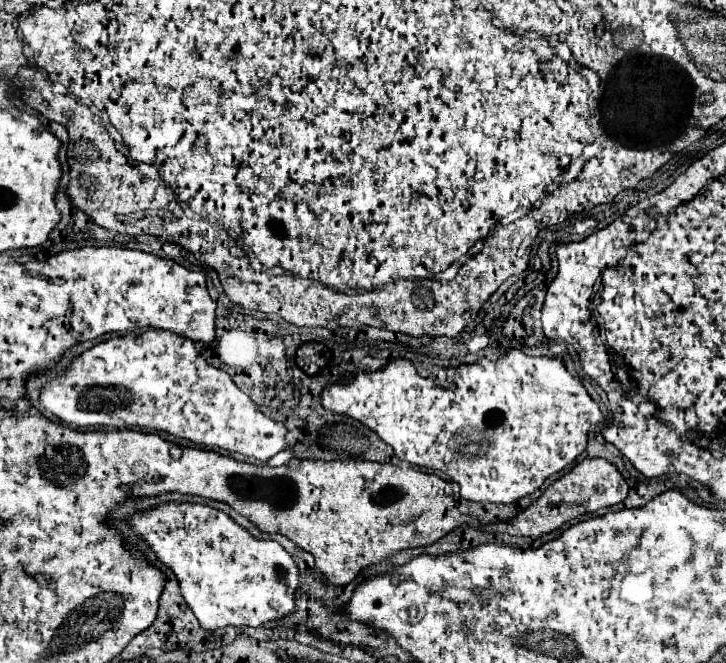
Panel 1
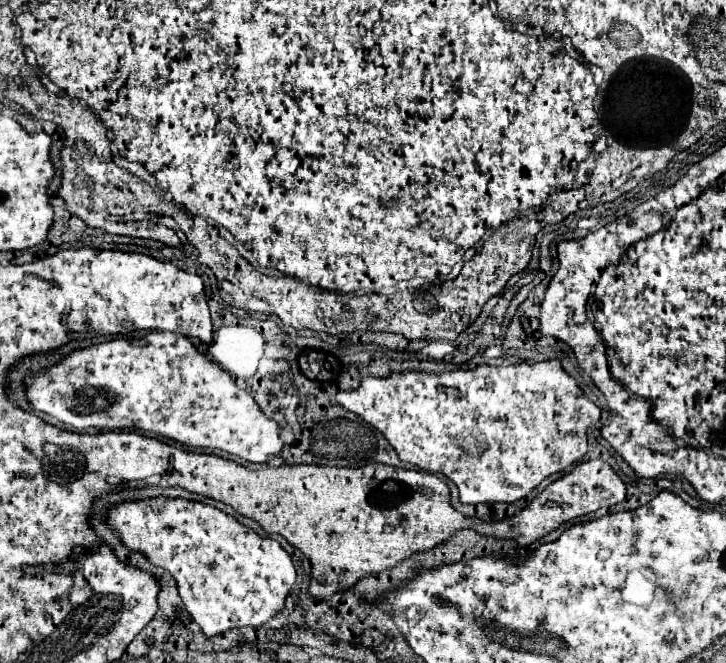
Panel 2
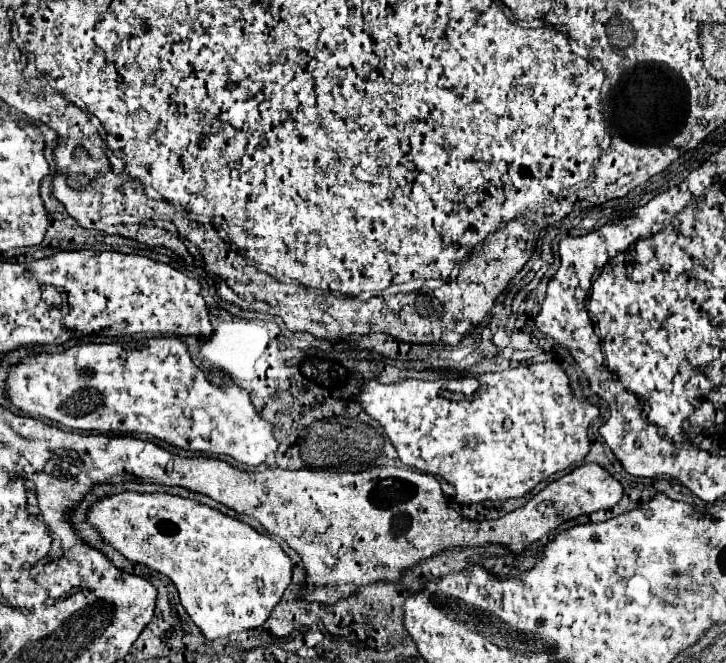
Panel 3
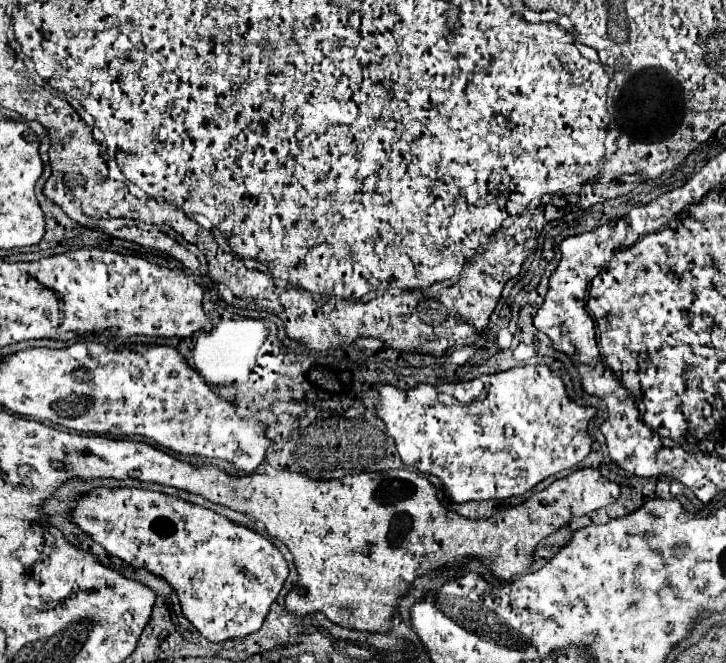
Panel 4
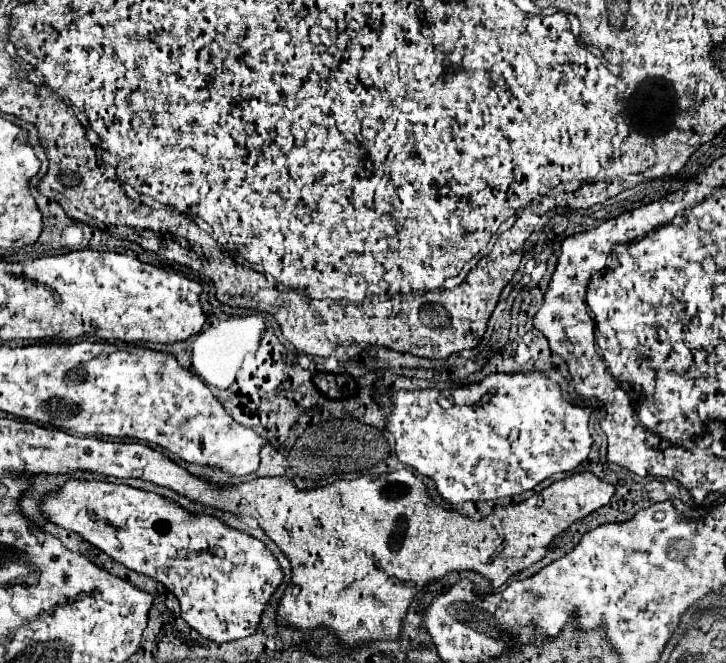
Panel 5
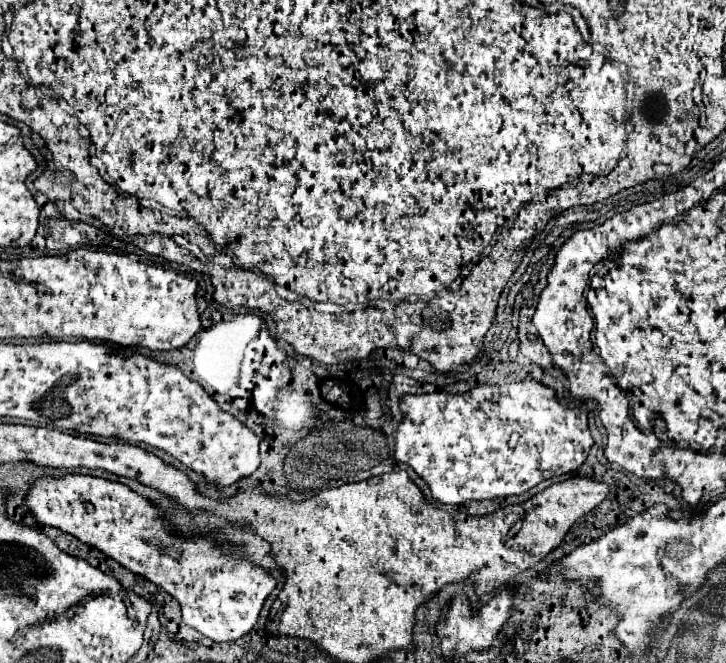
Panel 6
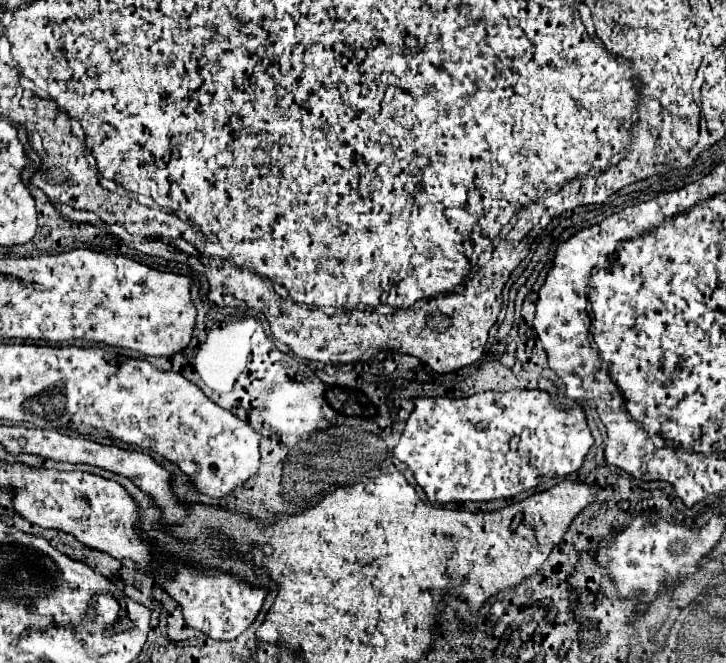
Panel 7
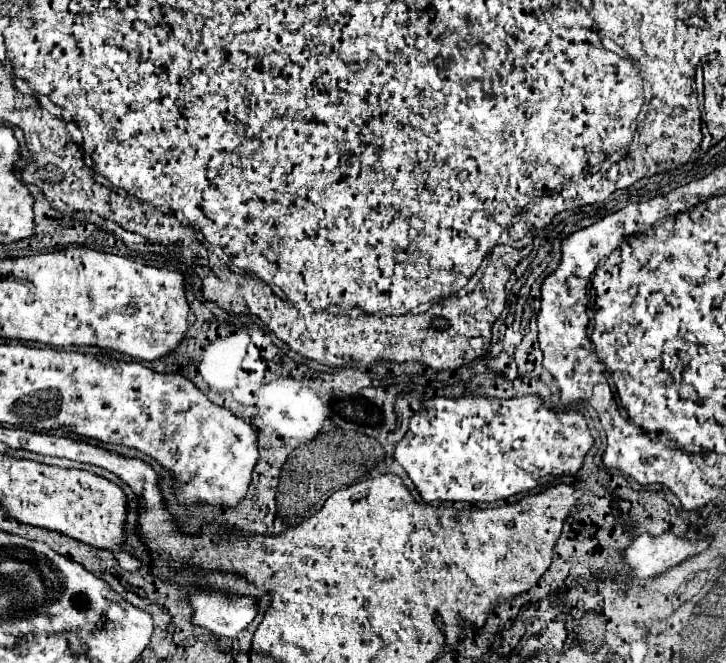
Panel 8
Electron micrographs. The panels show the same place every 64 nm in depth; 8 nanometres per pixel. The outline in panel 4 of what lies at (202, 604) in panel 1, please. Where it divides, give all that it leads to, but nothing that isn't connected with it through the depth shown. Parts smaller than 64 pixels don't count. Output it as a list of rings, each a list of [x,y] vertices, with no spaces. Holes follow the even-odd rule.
[[[96,488],[88,496],[80,498],[78,506],[70,512],[70,520],[76,522],[92,540],[102,544],[108,554],[134,568],[146,568],[148,572],[162,576],[178,592],[184,616],[210,642],[244,638],[260,630],[272,602],[288,578],[288,562],[268,538],[212,512],[210,508],[162,492],[140,488]]]

